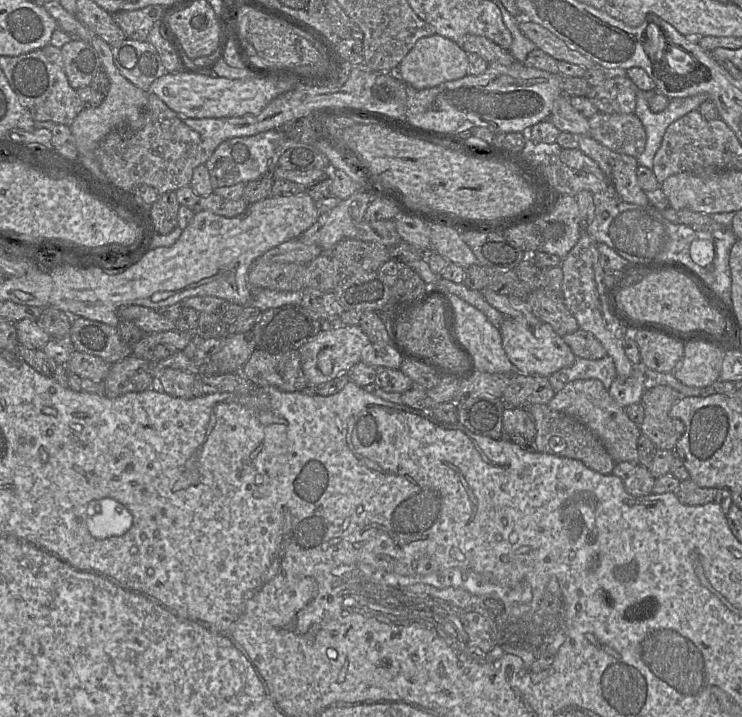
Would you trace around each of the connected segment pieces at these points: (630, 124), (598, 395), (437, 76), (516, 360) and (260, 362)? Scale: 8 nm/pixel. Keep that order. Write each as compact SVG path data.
M598 112L588 119L589 135L610 150L639 157L645 149L647 136L640 119L633 114Z
M585 379L569 382L554 395L548 406L575 418L590 429L601 441L615 464L621 462L639 464L637 441L641 435L640 427L632 422L625 409L612 399L601 381Z
M434 34L420 38L399 65L394 74L406 86L422 90L438 86L447 81L453 81L468 75L468 53L453 40Z
M505 317L499 331L504 351L517 372L549 377L554 372L569 367L575 362L576 356L570 347L548 323L528 325L524 321Z
M255 349L240 373L258 387L273 386L284 392L309 390L299 350L272 355Z

